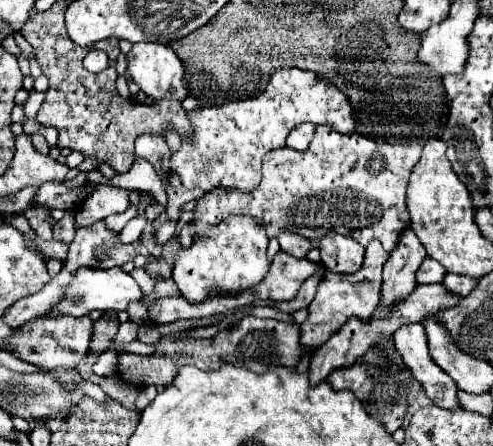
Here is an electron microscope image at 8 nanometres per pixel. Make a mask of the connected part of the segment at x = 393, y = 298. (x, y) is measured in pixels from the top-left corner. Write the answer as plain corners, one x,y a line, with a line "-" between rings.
406,228
402,232
402,240
390,252
388,262
384,264
384,284
382,284
382,302
396,304
414,290
416,280
414,274
426,256
424,246
418,242
416,234

